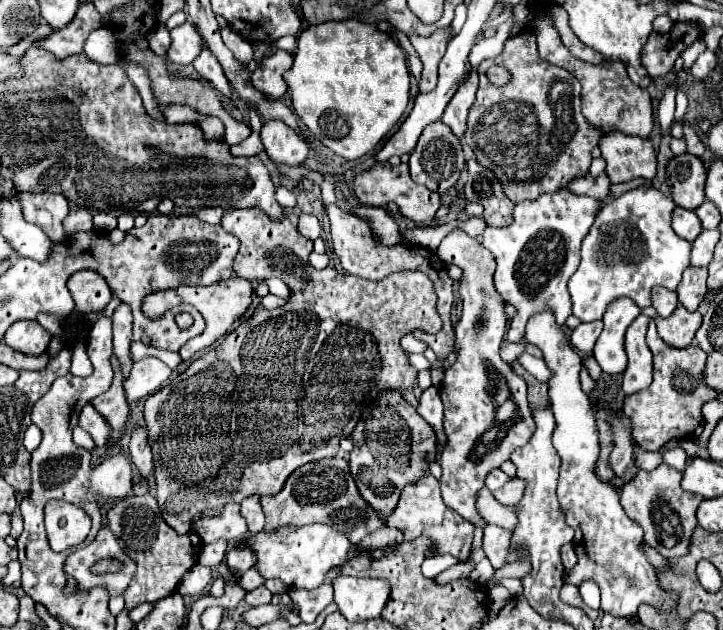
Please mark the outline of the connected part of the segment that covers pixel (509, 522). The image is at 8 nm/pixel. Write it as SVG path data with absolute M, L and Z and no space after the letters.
M483 488L477 496L477 508L479 508L479 514L489 522L489 524L497 524L497 526L505 526L509 528L515 528L518 523L515 506L505 506L505 504L497 504L495 496Z

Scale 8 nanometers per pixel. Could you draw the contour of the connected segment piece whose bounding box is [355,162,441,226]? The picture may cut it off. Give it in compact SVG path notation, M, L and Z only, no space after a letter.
M377 162L369 172L357 174L355 194L367 206L385 206L389 202L395 202L399 206L401 216L411 220L415 226L435 224L435 212L441 208L441 196L427 190L421 184L415 184L409 176L409 168L407 168L405 162L401 162L399 166L391 166L389 162L383 162L383 164Z

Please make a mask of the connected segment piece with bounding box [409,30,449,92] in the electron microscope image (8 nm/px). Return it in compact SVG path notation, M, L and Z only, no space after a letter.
M449 30L435 32L429 38L417 38L411 36L411 46L419 54L423 62L423 72L421 72L421 82L419 82L419 92L431 92L437 86L437 64L441 62L445 48L447 48L447 38Z

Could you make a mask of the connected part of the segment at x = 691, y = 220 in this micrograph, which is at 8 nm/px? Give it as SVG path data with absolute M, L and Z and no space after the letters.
M675 208L673 210L673 230L677 236L681 236L687 242L693 242L699 234L701 234L701 224L699 218L693 210L685 210L685 208Z

